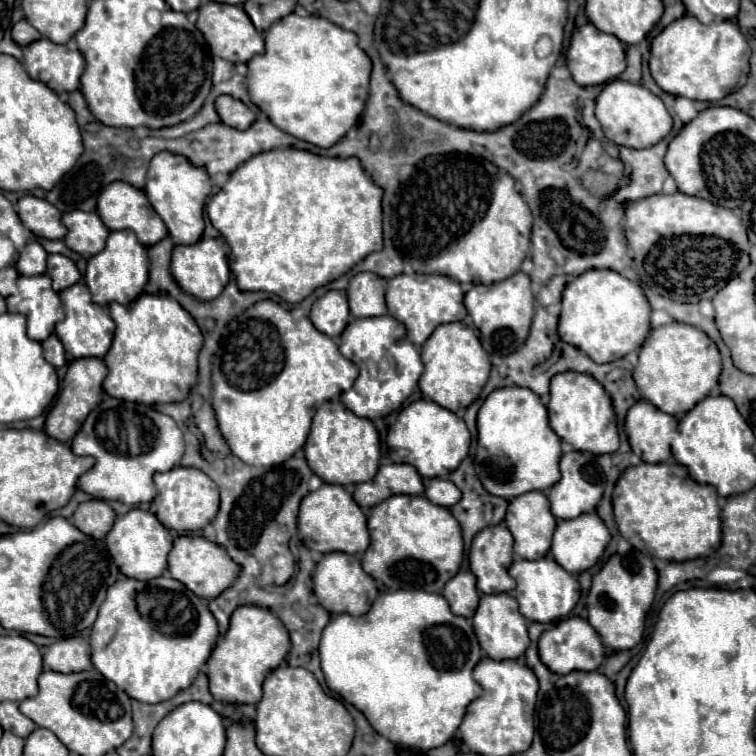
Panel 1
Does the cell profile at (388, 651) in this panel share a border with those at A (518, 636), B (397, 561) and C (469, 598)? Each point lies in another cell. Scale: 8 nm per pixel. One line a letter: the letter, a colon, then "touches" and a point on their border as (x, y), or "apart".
A: touches (477, 638)
B: touches (416, 588)
C: touches (451, 610)

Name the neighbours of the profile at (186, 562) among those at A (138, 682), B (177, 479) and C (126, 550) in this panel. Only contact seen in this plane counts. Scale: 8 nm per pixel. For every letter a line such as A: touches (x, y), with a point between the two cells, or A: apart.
A: touches (186, 587)
B: touches (187, 532)
C: touches (169, 554)

